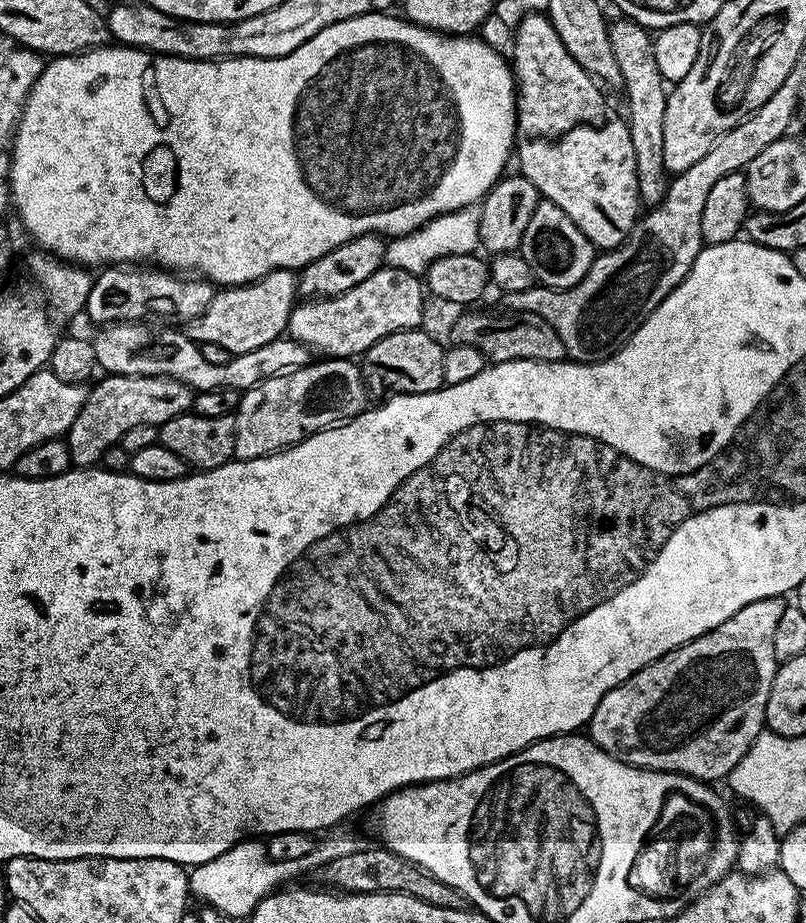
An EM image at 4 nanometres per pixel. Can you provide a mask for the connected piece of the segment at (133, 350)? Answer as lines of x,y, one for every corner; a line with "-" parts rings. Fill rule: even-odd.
125,322
123,324
106,324
103,325
99,329
100,332
97,336
93,335
91,337
92,345
94,346
94,358
96,359
97,365
107,375
109,376
169,376
170,378
174,378
178,382
182,382
186,386
190,386
192,388
193,393
197,392
205,392
206,390
218,390
219,388
229,388
230,390
234,390
238,393
245,393
248,389
253,388
254,386
258,386
263,380
269,380
270,378
274,378
275,376
281,376
283,372
293,372
294,370
298,370
299,368
305,368
308,363
310,363
310,349
305,346
302,342
298,342
297,340
293,340
291,336
285,334
277,338
274,342
266,342
266,346
258,346
258,350
250,350
249,352
242,352
236,355
233,355
232,360
230,362
224,363
223,366
214,366
214,362
210,362
204,357
204,349
201,347
197,341
193,340
191,336
185,334
180,330
172,330
176,332
155,332
152,328
147,328
147,323
144,322

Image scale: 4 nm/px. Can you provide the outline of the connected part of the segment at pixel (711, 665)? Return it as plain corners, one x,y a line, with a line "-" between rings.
779,596
750,602
750,606
742,606
742,610
738,610
738,614
726,618
726,622
722,622
722,626
714,626
714,630
710,630
706,634
662,654
662,658
642,666
642,670
638,670
633,676
626,678
626,682
614,686
614,690
607,692
602,698
602,702
598,702
594,714
586,725
587,735
599,748
606,750
622,762
633,764
635,768
651,768
654,772
667,772
669,774
681,772
682,775
693,776
696,780
723,781
732,773
734,766
738,766
738,762
744,757
746,750
750,750
750,746
760,736
761,732
765,731
766,698
770,698
770,686
774,682
774,674
778,667
778,661
774,654
774,630
778,627
779,620
782,619
784,607
786,607
785,601

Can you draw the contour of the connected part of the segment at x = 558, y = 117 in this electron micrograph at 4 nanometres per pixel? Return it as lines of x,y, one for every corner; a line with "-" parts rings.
529,14
521,17
519,24
515,25
514,28
514,43
510,49
510,55
512,55
512,60
510,56
510,72
514,77
514,108
516,111
514,156
517,161
520,159
519,175
525,176
530,182
534,182
534,186
540,191
543,199
554,202
554,206
566,210
570,222
574,222
574,226
578,226
578,230
582,230
582,234
586,234
586,238
592,243
593,248
597,250
617,248
632,233
632,228
636,225
636,221
642,212
638,178
636,177
634,142
630,142
630,130
628,129
627,119
621,113
619,116
604,101
604,96
600,93
601,85
597,83
594,77
586,70
582,70
582,66
578,66
578,62
574,62
574,58
570,58
566,46
562,46
562,38
558,38
558,34
554,30
554,26
549,22
547,15

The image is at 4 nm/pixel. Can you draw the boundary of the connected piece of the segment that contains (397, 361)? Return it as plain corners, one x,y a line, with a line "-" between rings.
411,328
405,332
395,332
370,346
359,361
360,375
364,377
364,386
369,393
379,398
389,396
409,396
437,392
445,387
442,378
442,358
445,345
439,344
430,333
420,328

